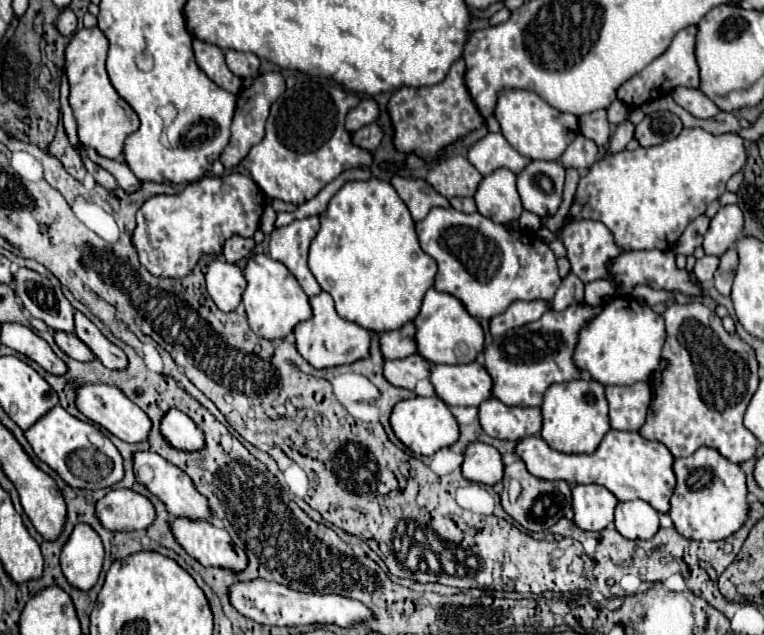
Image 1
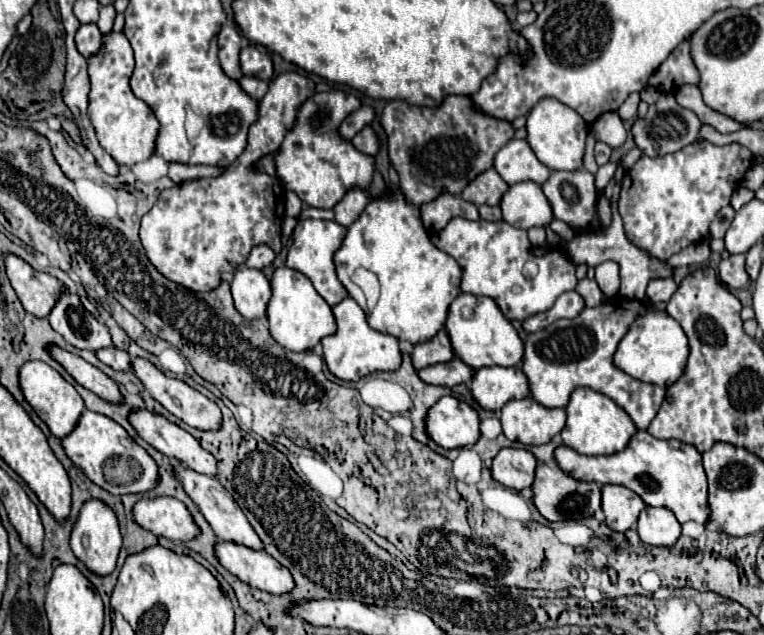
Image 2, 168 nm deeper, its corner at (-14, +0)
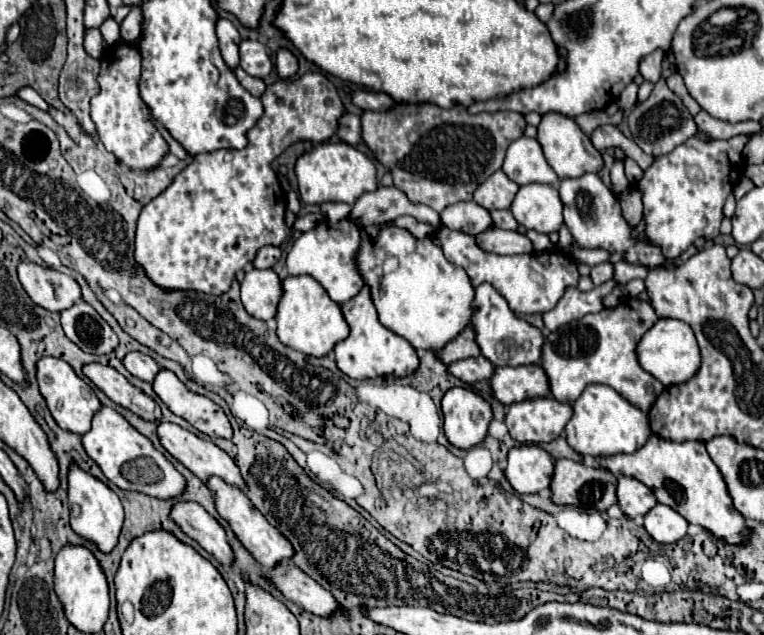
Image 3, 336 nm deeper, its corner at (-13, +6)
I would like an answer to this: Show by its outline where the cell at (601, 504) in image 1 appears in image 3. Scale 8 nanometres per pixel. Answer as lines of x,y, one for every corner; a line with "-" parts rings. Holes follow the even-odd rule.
618,477
616,493
618,493
618,507
630,519
634,519
636,515
646,515
656,505
652,489
630,477

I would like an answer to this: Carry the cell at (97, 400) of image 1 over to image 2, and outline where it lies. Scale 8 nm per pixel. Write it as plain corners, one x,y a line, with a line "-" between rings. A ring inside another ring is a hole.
141,409
131,411
129,423
151,447
155,447
171,459
177,459
183,467
211,477
217,475
217,459
209,451
205,451
199,445
199,441
179,425
167,421
157,413

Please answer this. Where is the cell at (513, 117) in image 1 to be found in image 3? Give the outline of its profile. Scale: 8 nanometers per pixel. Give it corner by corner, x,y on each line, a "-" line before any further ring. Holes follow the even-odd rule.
556,111
544,113
542,121
538,125
536,139
542,145
542,151
544,151
548,165
556,171
556,175
560,179
580,177
582,173
588,173
588,171
598,173
602,169
602,155
592,147
592,141
586,139
586,135
578,127
578,123
568,115
562,115
562,113
556,113

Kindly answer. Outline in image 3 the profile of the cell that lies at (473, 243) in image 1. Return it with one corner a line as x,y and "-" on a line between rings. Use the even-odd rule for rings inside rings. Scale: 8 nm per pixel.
442,227
436,237
446,259
462,267
468,273
474,287
482,283
494,285
494,289
508,301
510,309
516,315
550,311
562,297
564,289
576,287
578,283
576,261
564,251
530,253
530,255
496,255
496,253
486,253
482,247
478,247
474,235
462,231
452,231

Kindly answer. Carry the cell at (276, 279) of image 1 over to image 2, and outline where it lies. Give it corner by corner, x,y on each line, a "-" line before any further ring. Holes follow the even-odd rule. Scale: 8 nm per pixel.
279,267
273,273
271,287
273,287
273,295
267,307
267,319
269,319
269,331
281,347
297,353
311,351
321,343
323,337
335,335
337,325
331,307
315,291
313,283
303,273
291,271
289,267

